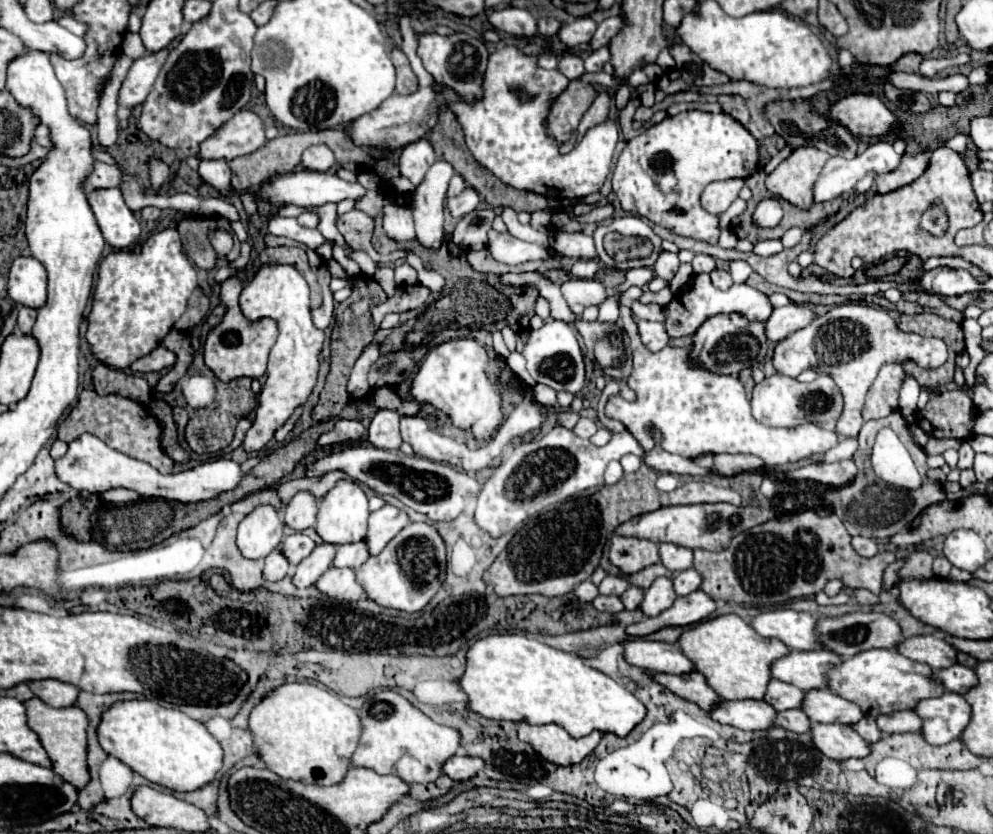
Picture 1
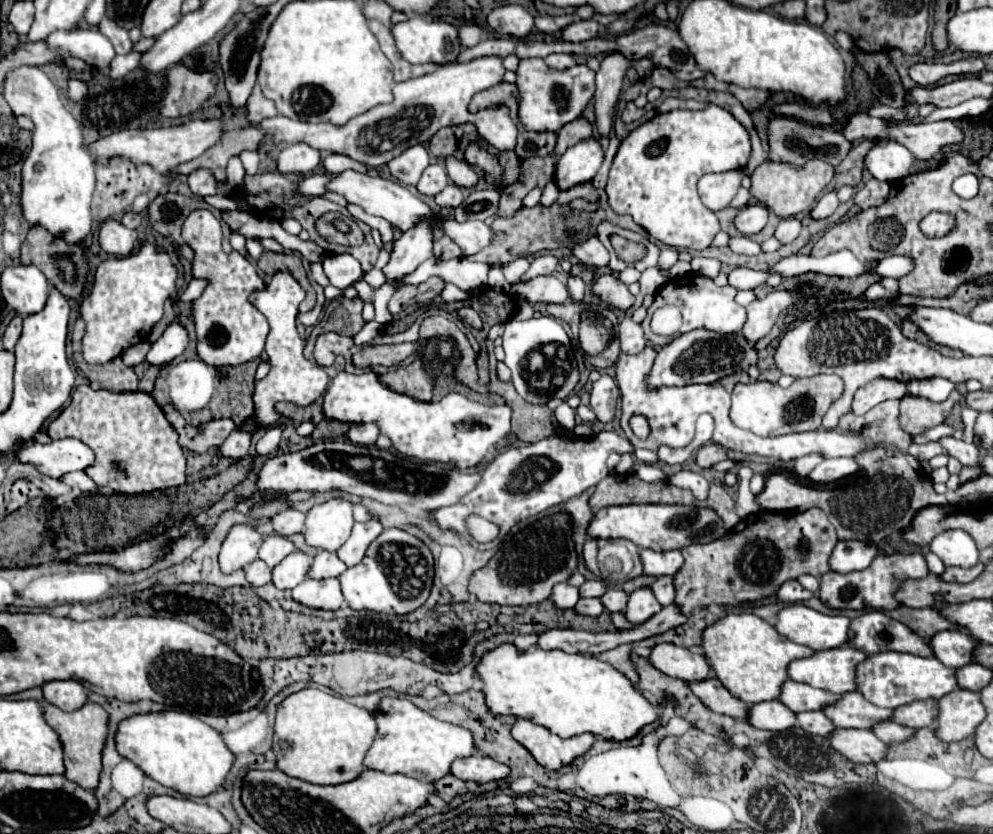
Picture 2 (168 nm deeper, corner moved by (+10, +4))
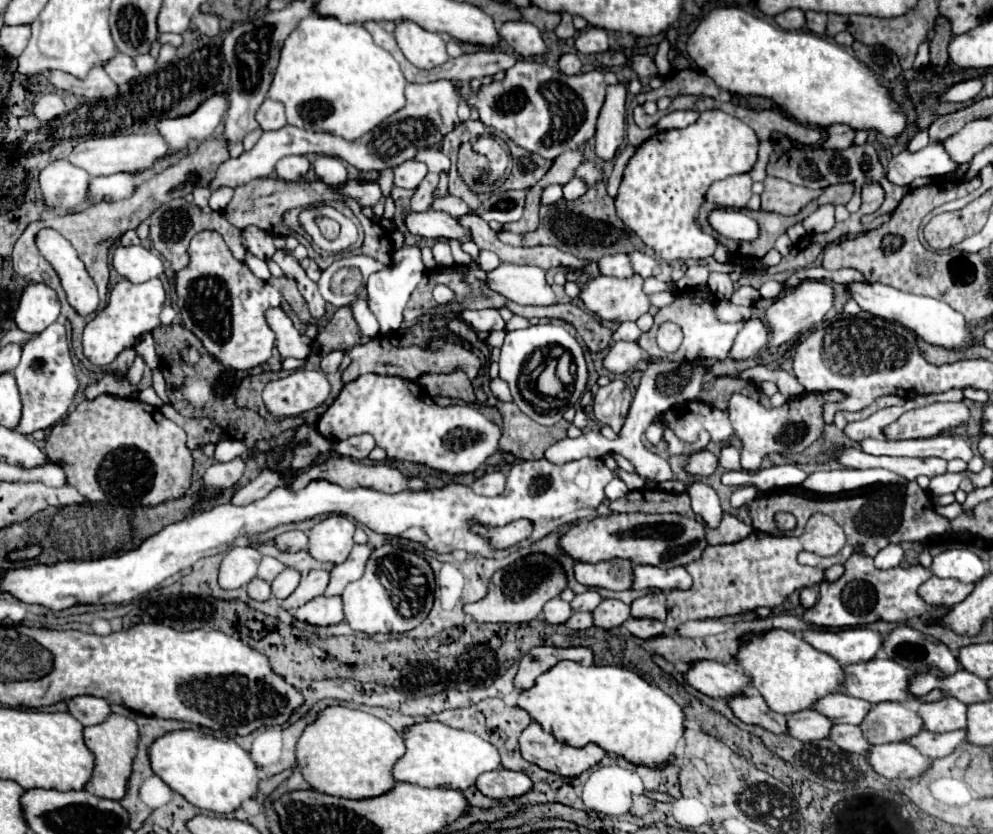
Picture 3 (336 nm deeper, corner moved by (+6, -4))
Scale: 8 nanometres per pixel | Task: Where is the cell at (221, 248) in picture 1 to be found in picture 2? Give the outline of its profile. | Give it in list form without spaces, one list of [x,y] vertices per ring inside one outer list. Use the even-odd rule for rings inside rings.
[[[192,211],[182,225],[182,237],[196,253],[192,261],[192,275],[210,279],[210,285],[204,289],[202,297],[192,305],[198,357],[214,367],[242,365],[260,357],[268,337],[268,319],[248,301],[248,295],[256,289],[264,289],[264,281],[240,253],[224,253],[220,249],[222,229],[210,211]]]

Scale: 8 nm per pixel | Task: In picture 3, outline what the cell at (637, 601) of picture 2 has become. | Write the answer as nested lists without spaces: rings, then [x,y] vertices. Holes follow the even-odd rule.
[[[628,619],[628,621],[624,621],[624,627],[626,627],[626,631],[630,631],[634,637],[644,639],[644,641],[666,633],[666,625],[664,625],[662,621],[644,621],[644,619],[636,621],[636,619]]]

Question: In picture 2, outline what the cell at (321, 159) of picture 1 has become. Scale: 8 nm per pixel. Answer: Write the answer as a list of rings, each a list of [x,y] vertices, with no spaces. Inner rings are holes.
[[[294,143],[284,147],[278,153],[278,169],[280,173],[312,173],[322,163],[322,155],[318,149],[308,143]]]

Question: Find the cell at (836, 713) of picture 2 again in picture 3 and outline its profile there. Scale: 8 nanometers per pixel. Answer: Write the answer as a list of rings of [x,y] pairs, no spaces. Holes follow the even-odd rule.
[[[878,703],[860,727],[864,729],[864,737],[878,745],[908,741],[924,729],[924,721],[906,703]]]

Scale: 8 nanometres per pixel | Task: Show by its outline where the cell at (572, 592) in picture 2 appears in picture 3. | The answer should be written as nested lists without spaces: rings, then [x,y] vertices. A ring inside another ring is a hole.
[[[554,597],[550,599],[544,609],[542,609],[542,619],[550,625],[562,625],[568,621],[568,617],[572,615],[572,609],[566,601],[562,601],[560,597]]]

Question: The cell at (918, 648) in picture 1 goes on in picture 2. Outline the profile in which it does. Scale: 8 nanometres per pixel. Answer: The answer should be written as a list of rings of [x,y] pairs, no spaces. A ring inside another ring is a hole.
[[[946,629],[930,637],[928,645],[938,661],[942,661],[946,667],[958,669],[972,663],[976,641],[962,629]]]

